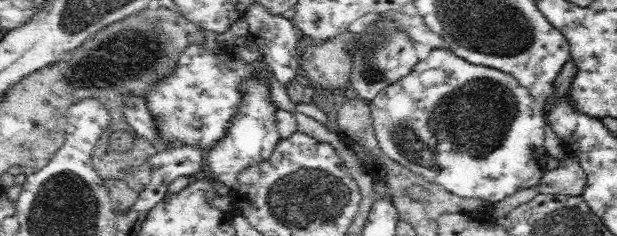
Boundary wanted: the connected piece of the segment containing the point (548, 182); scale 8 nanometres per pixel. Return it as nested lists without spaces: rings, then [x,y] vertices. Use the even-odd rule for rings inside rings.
[[[565,152],[558,167],[547,170],[537,186],[542,194],[577,196],[583,193],[586,179],[586,173],[579,165],[578,159]]]

